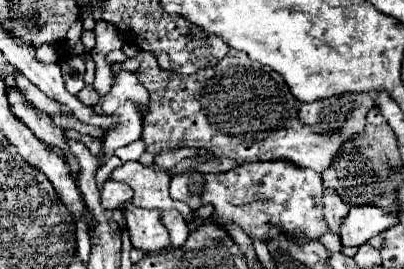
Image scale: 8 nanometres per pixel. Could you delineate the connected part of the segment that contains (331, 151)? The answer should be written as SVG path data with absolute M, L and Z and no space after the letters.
M229 50L227 56L217 62L215 66L205 66L197 70L191 76L181 76L177 72L169 72L159 68L153 52L139 52L135 58L129 58L121 62L123 70L135 72L135 76L143 82L143 86L151 94L149 110L143 116L143 142L147 146L147 152L159 154L161 150L173 150L173 148L205 148L217 158L233 158L239 162L255 162L255 160L291 160L297 166L311 168L319 174L327 170L341 148L347 142L355 142L359 134L355 136L341 136L341 134L315 134L311 128L299 122L297 118L297 100L289 92L285 80L271 68L253 62L247 58L247 54L239 50Z

